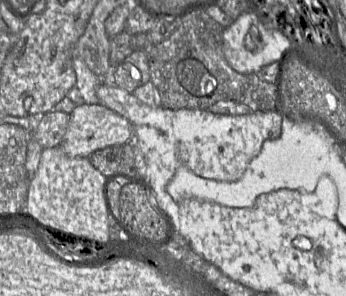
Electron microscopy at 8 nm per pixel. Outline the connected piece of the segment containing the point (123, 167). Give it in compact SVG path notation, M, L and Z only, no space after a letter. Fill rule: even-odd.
M134 140L132 143L99 149L93 152L88 159L107 178L115 176L131 178L136 174Z

